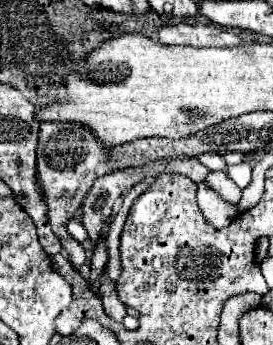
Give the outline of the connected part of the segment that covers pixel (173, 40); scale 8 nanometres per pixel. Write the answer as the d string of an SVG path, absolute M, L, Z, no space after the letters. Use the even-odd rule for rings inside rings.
M178 23L172 27L162 27L156 33L162 45L190 45L190 47L236 47L242 39L228 29L214 25L188 25Z

